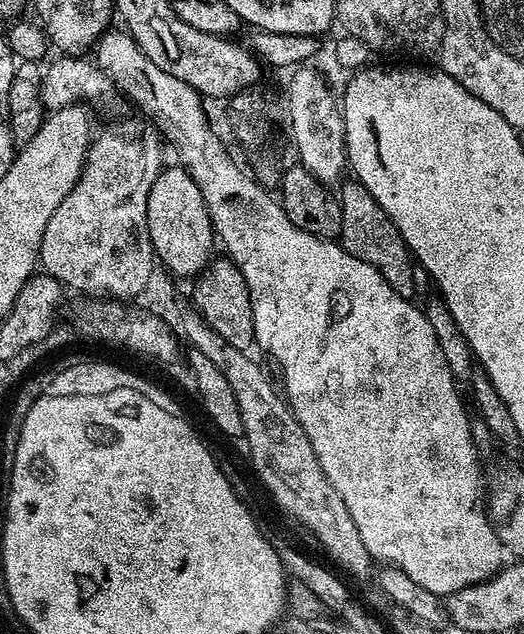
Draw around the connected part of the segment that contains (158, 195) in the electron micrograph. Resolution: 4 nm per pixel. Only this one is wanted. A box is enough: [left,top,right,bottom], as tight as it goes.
[148,168,216,278]

